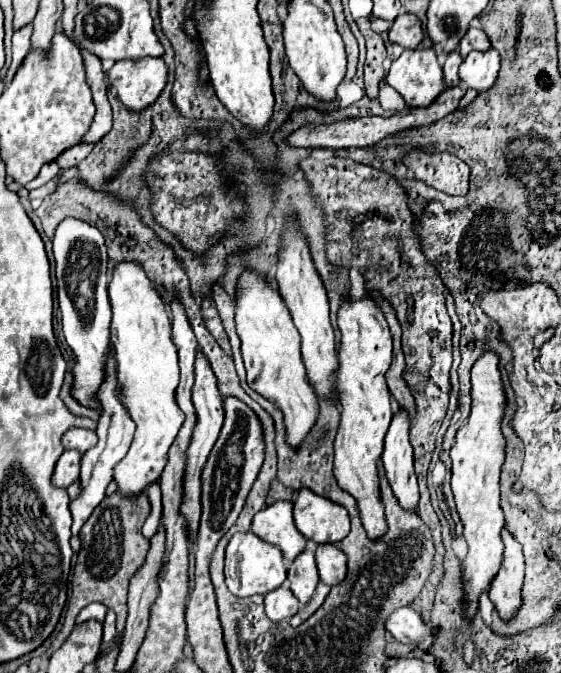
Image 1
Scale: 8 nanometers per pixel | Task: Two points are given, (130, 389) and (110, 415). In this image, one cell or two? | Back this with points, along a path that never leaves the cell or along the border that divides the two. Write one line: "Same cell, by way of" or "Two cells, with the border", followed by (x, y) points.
Two cells, with the border (114, 354), (117, 361), (119, 398), (126, 406), (126, 411), (129, 411), (130, 419), (133, 419), (133, 422), (136, 424), (134, 438), (129, 450)

